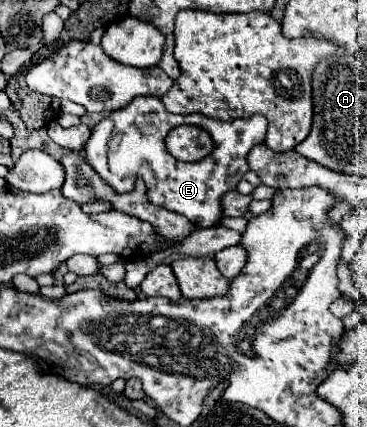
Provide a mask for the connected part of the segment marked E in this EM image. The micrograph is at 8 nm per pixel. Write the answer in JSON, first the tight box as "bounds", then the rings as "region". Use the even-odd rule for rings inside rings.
{"bounds":[83,96,267,228],"region":[[[139,96],[125,108],[111,112],[93,128],[83,154],[93,170],[119,194],[131,192],[135,188],[135,180],[141,178],[147,186],[151,204],[183,214],[195,226],[209,228],[221,220],[221,196],[235,190],[241,176],[249,170],[247,152],[265,140],[265,132],[267,120],[261,114],[247,120],[221,122],[205,118],[203,114],[171,114],[165,110],[159,98]],[[183,124],[196,125],[210,133],[215,141],[215,150],[207,158],[197,162],[181,162],[169,154],[165,138],[173,128]]]}

